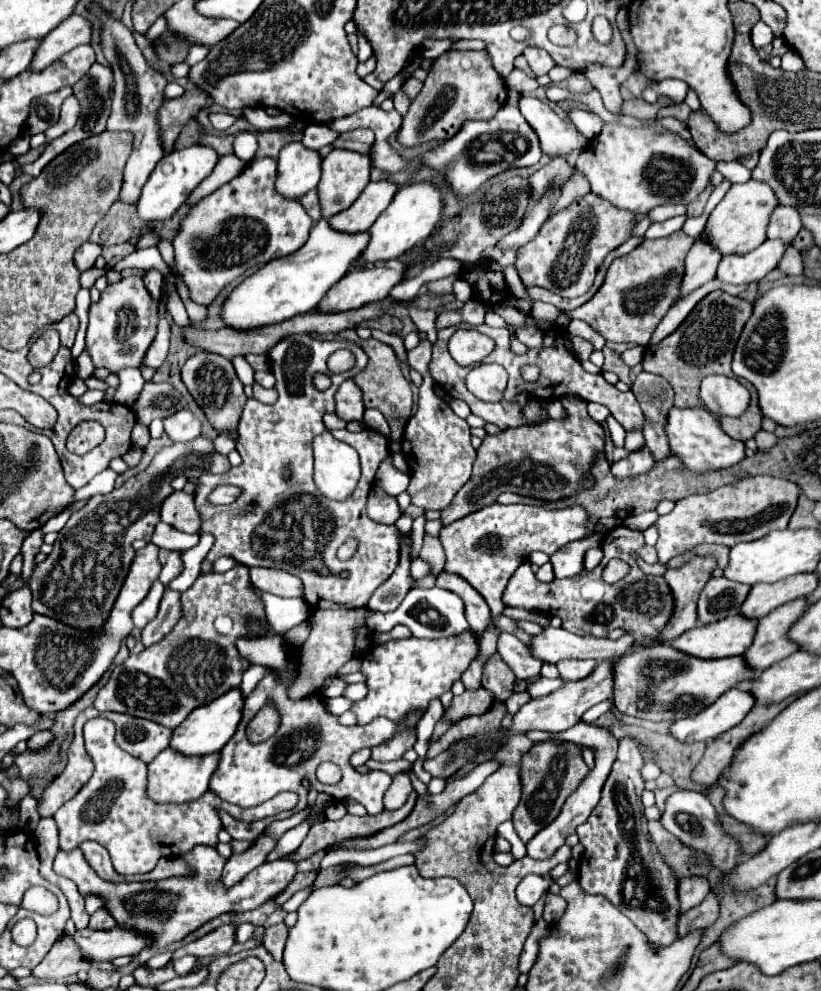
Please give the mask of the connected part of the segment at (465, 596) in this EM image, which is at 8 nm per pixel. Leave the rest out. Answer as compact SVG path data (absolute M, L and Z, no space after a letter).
M440 573L436 577L436 587L444 587L448 591L454 591L456 595L462 597L464 605L466 605L466 619L470 623L470 631L476 635L482 635L488 625L492 623L492 615L488 605L484 603L484 599L472 589L470 583L462 581L458 575L448 575L448 573Z

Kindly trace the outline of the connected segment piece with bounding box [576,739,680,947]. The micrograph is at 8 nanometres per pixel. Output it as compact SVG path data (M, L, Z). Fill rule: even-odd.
M622 739L618 757L612 771L602 787L600 803L590 813L588 821L582 823L576 833L584 845L580 857L580 885L590 895L604 895L614 903L654 945L666 947L676 941L680 901L678 901L678 879L668 863L662 859L646 829L644 805L640 801L644 791L642 769L644 759L638 747L630 739ZM628 877L628 897L624 897L624 879Z

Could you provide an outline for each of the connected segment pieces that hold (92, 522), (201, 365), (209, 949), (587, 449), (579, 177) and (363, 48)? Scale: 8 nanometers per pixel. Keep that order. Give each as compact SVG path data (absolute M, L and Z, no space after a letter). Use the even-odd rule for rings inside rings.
M198 437L188 443L174 443L164 447L150 467L136 477L130 477L122 487L108 495L94 495L88 505L76 509L52 553L44 563L38 563L30 589L34 595L34 613L56 619L72 629L100 631L114 607L114 601L122 589L130 563L134 559L132 541L150 539L158 523L158 509L162 501L172 493L170 481L178 475L190 475L196 481L204 473L226 473L230 469L228 457L214 451L214 443L208 437Z
M198 351L196 355L192 355L184 363L182 381L186 383L188 391L196 399L196 403L204 409L208 421L216 427L216 431L222 433L224 429L230 429L232 437L236 439L238 421L240 421L242 409L244 409L248 397L244 395L244 385L240 383L230 359L226 359L222 355L216 355L216 353L208 353L208 351Z
M220 925L218 929L210 931L208 935L184 945L173 952L169 963L174 963L176 959L184 955L194 955L194 957L220 957L232 949L236 943L236 927L234 925Z
M570 395L562 397L560 401L566 405L570 421L548 419L538 427L508 429L498 435L488 435L482 441L472 467L472 477L458 491L452 505L442 509L442 525L448 525L458 517L466 517L486 505L496 503L496 497L504 491L540 501L560 501L576 495L582 485L584 489L594 485L590 469L596 461L596 455L604 453L606 433L602 425L588 415L586 401L582 401L582 397Z
M574 169L574 175L570 177L570 181L566 181L566 185L558 197L558 203L554 205L554 213L568 207L572 201L576 201L580 195L586 195L588 191L590 191L590 185L588 185L586 177L578 169Z
M357 30L356 34L358 36L358 46L359 46L357 58L360 62L366 61L366 59L368 59L372 55L372 48L369 42L360 32L360 30Z

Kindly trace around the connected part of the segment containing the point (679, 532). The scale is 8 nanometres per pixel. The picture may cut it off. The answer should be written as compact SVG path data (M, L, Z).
M754 475L718 487L706 495L690 495L676 501L676 507L656 519L658 543L656 551L660 563L668 563L672 557L694 549L700 543L718 543L734 547L744 541L754 541L770 533L772 529L786 529L796 509L800 487L772 475Z

